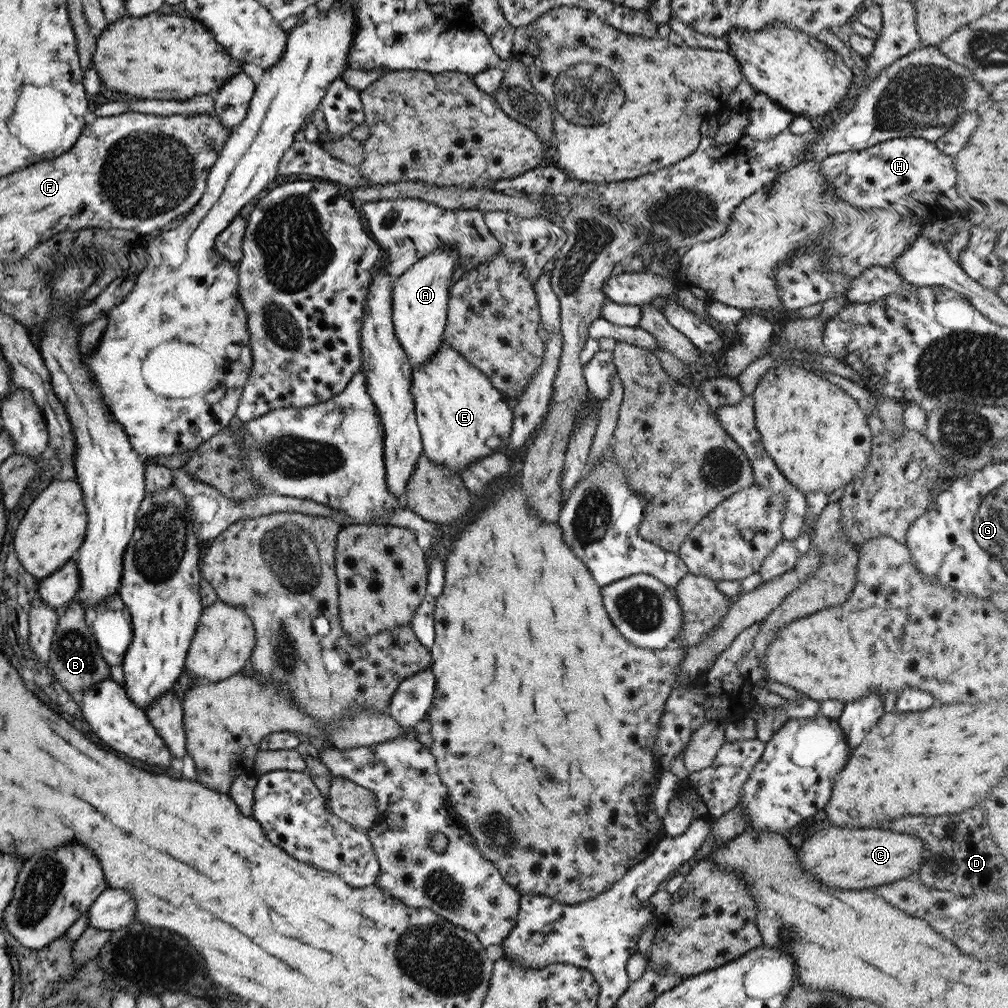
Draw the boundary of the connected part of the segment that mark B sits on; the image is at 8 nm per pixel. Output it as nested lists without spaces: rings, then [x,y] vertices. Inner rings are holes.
[[[71,603],[57,617],[57,626],[50,642],[48,664],[55,680],[70,694],[76,696],[85,687],[103,679],[109,678],[109,669],[101,658],[100,648],[84,621],[83,606]]]

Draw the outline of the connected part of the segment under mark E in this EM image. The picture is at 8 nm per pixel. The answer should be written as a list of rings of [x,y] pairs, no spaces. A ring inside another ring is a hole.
[[[447,342],[439,344],[437,354],[433,354],[429,362],[410,370],[413,410],[422,452],[429,462],[459,474],[469,462],[487,458],[507,445],[512,428],[511,405],[482,372],[447,346]],[[491,436],[499,438],[496,449],[485,444]]]

